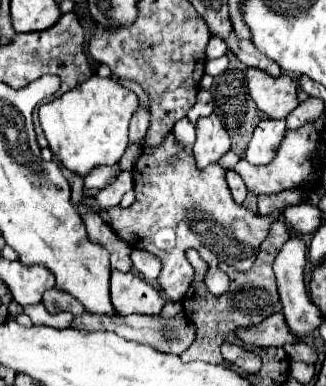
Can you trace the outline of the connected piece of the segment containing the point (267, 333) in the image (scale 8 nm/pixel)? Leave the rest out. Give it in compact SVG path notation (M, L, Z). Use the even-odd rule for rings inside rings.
M271 314L261 324L239 328L235 334L249 346L283 346L287 342L297 342L297 338L289 332L283 314Z

